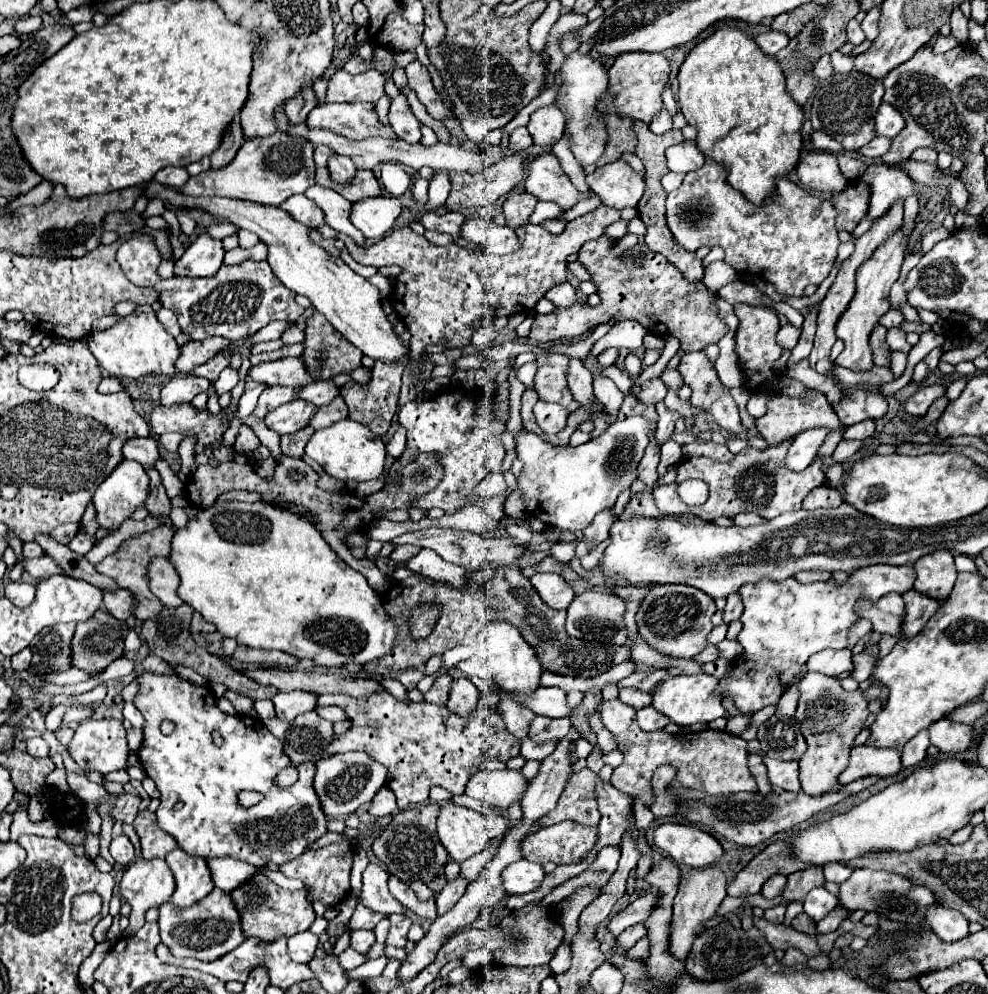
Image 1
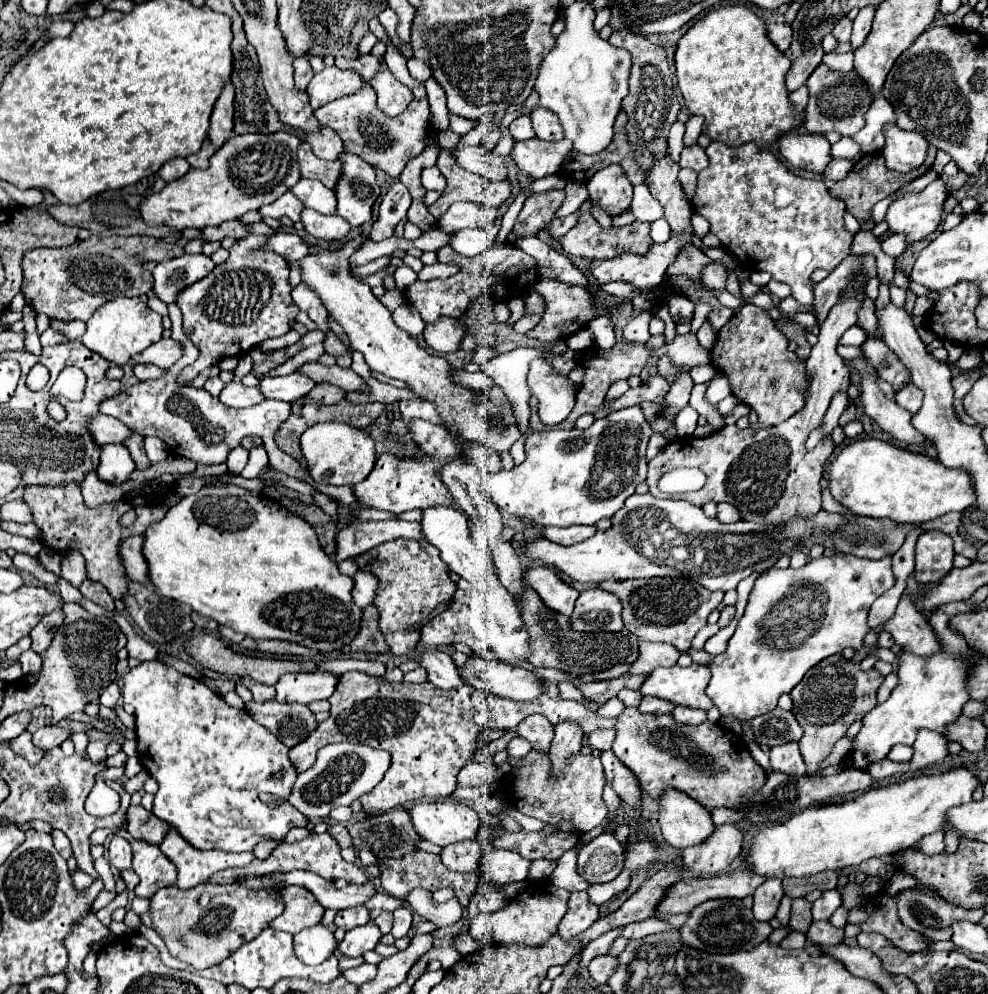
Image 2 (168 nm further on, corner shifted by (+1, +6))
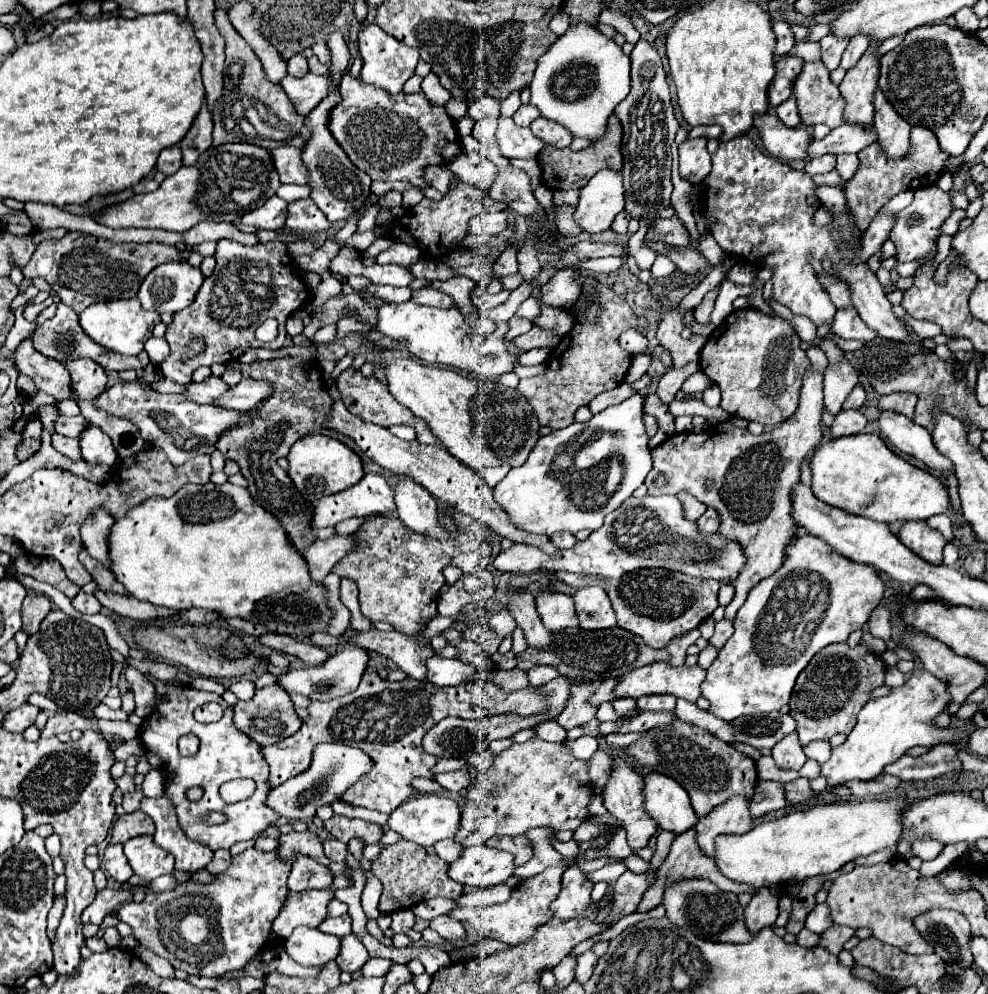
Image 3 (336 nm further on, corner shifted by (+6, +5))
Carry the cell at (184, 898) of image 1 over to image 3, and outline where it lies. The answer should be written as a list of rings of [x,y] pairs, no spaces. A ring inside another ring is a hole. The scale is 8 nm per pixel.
[[[167,796],[145,798],[141,802],[141,810],[153,818],[155,828],[157,828],[153,834],[155,844],[175,856],[177,870],[199,872],[211,862],[213,850],[185,836],[185,832],[177,824],[175,806]]]

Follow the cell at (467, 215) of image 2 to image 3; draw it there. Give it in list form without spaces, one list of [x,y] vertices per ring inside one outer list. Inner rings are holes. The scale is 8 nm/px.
[[[485,212],[471,220],[473,234],[499,234],[507,228],[507,214],[505,212]]]

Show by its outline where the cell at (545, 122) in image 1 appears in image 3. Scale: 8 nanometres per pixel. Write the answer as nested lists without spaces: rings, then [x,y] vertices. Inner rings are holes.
[[[539,116],[535,122],[531,122],[531,130],[537,138],[541,138],[545,144],[551,144],[555,148],[567,148],[573,142],[571,132],[561,126],[559,122],[553,122],[549,118]]]

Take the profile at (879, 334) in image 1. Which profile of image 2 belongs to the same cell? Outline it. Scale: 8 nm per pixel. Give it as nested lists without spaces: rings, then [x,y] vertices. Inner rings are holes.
[[[866,299],[864,307],[860,307],[860,311],[858,311],[858,323],[856,325],[860,325],[866,331],[868,339],[876,337],[878,319],[876,319],[876,309],[874,309],[874,301],[872,299]]]

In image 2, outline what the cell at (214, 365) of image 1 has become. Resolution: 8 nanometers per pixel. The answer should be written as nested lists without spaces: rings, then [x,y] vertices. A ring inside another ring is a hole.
[[[139,364],[134,367],[133,373],[140,380],[156,379],[165,374],[166,370],[152,364]]]

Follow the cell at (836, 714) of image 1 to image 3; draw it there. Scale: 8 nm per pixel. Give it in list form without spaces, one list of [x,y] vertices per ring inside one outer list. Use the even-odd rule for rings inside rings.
[[[847,642],[825,646],[811,658],[807,670],[799,674],[795,684],[795,694],[791,696],[789,708],[797,722],[799,742],[805,746],[813,740],[829,740],[831,736],[843,732],[849,734],[857,724],[857,714],[869,700],[877,686],[885,684],[885,664],[867,646],[849,646]]]

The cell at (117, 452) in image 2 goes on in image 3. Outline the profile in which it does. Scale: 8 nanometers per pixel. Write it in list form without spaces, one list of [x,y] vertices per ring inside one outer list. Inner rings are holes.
[[[91,422],[79,436],[79,448],[81,448],[83,460],[87,462],[97,462],[107,466],[117,464],[117,452],[111,444],[111,438]]]

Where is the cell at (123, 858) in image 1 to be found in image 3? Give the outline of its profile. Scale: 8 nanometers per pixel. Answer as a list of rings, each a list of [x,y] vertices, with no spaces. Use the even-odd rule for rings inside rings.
[[[107,844],[101,864],[103,864],[103,870],[107,872],[107,876],[111,876],[113,880],[117,880],[121,884],[125,884],[133,876],[133,870],[123,854],[121,844]]]

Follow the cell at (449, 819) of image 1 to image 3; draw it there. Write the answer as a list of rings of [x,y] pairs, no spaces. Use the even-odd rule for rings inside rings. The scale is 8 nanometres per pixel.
[[[413,794],[389,816],[389,828],[395,830],[403,840],[415,842],[419,846],[433,846],[443,838],[453,838],[459,828],[459,804],[443,794]]]

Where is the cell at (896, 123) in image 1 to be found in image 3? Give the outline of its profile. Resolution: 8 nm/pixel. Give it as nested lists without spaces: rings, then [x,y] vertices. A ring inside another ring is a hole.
[[[841,124],[839,128],[831,130],[823,140],[813,140],[807,148],[807,160],[823,156],[823,154],[857,154],[871,142],[875,142],[873,128],[861,128],[855,124]]]

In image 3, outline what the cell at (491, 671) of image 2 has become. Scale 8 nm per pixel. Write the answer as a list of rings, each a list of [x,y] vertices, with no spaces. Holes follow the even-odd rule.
[[[435,654],[425,662],[425,666],[427,666],[425,678],[435,686],[457,686],[467,680],[473,680],[477,672],[477,668],[473,668],[471,664],[463,664],[459,660],[447,660]]]

